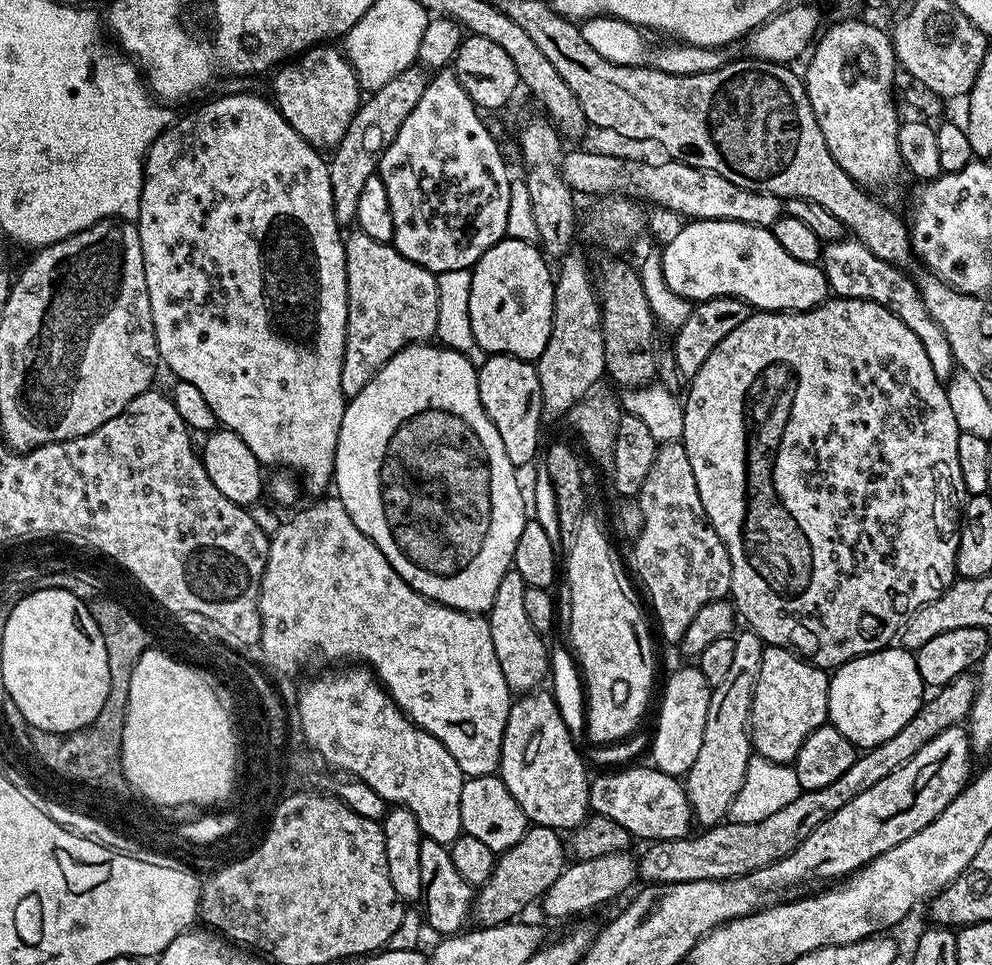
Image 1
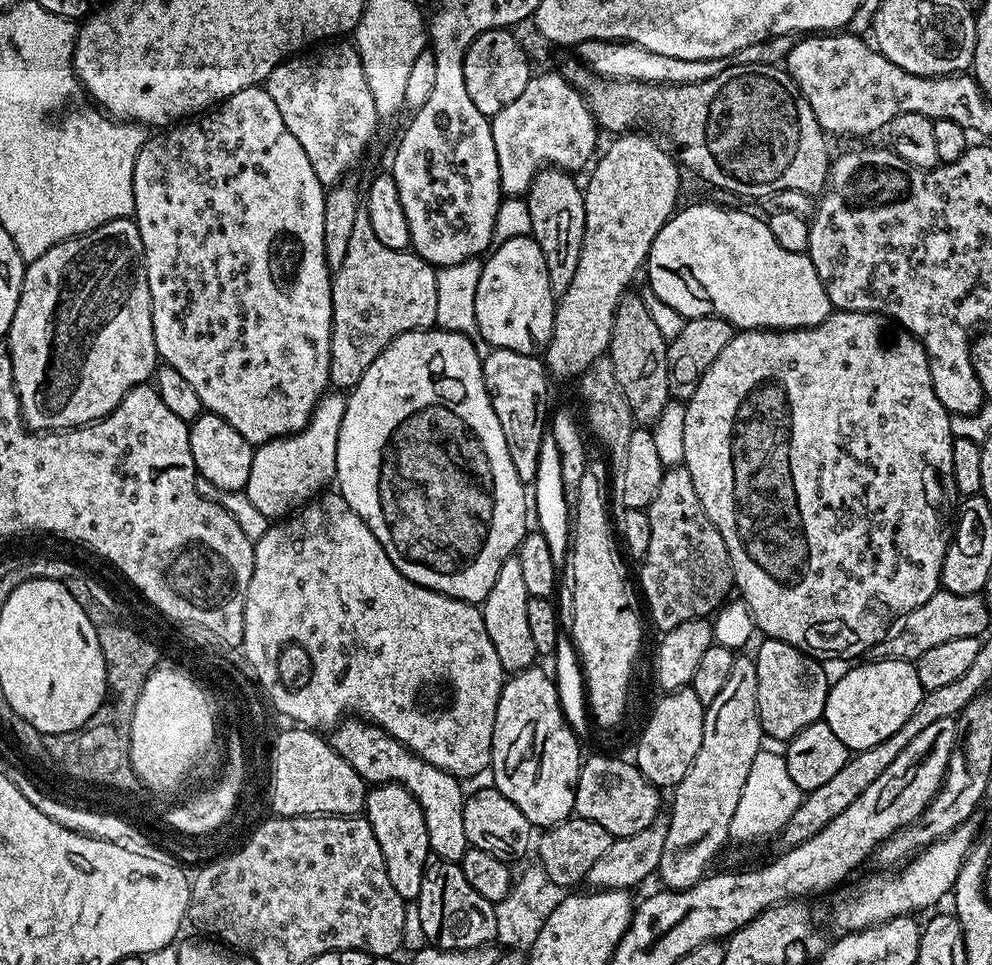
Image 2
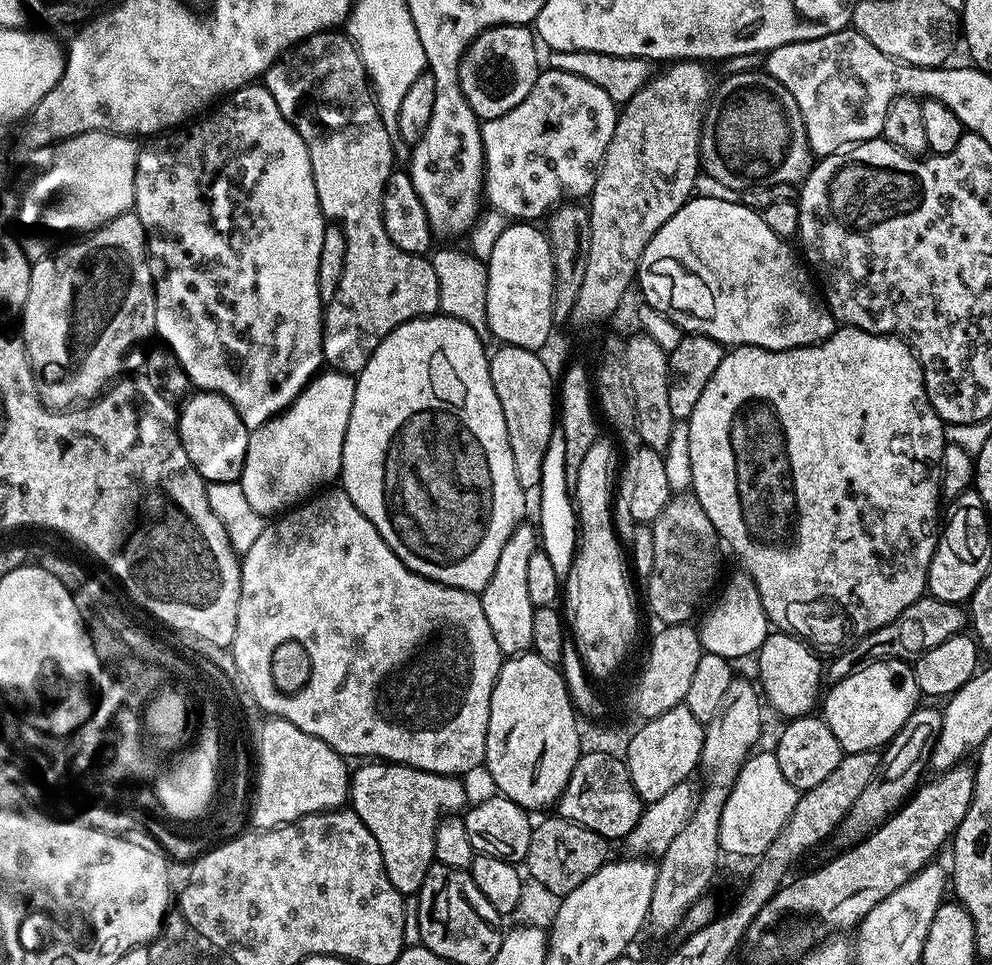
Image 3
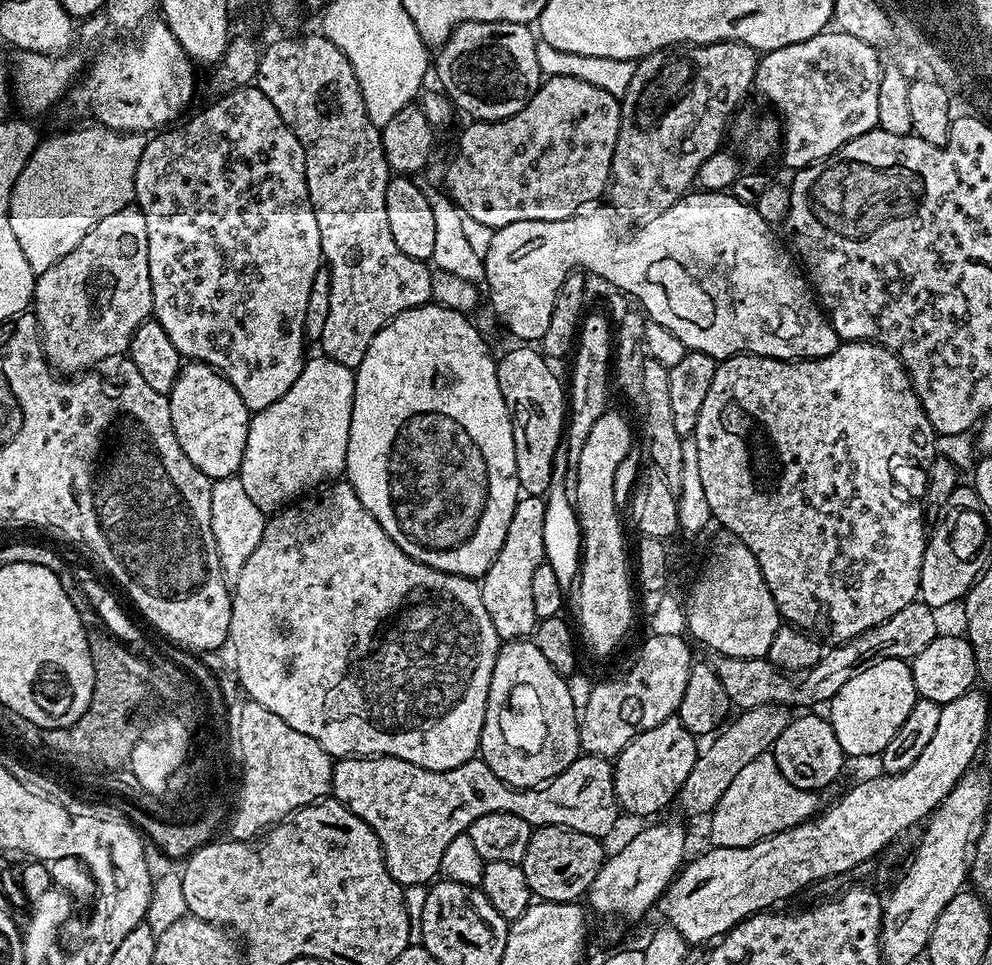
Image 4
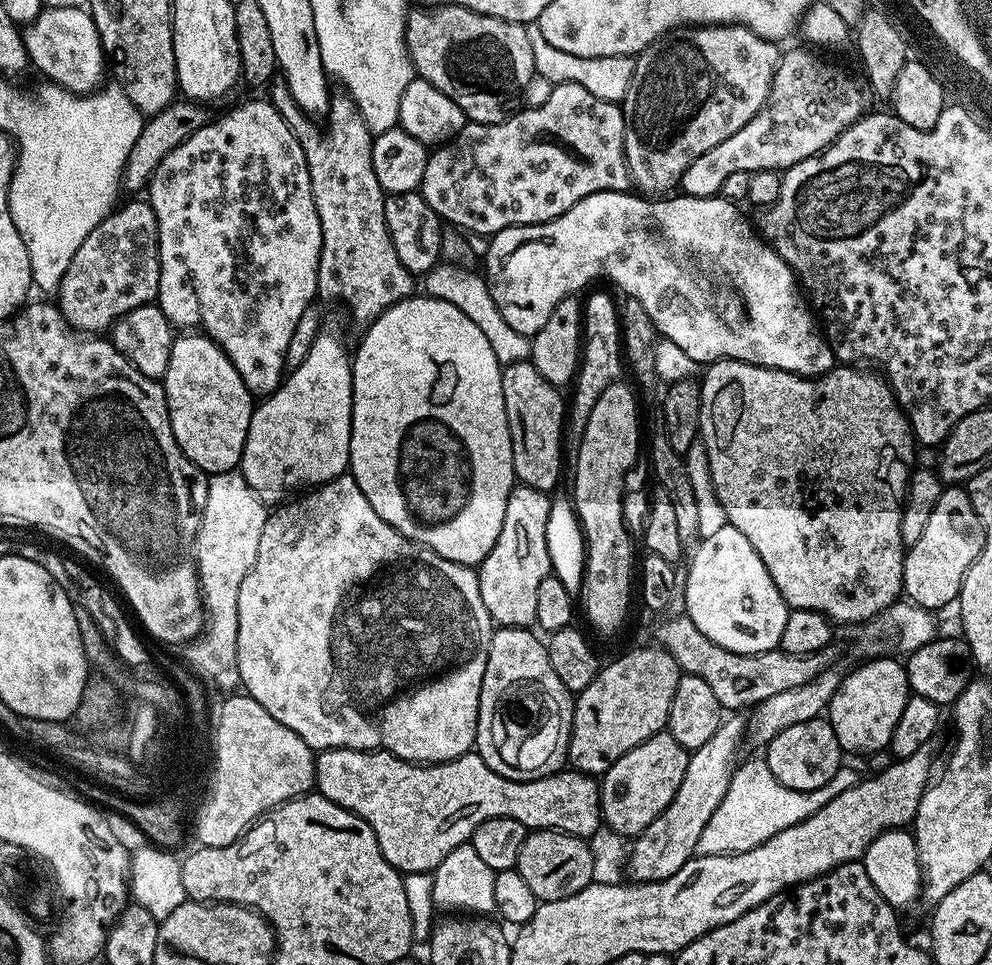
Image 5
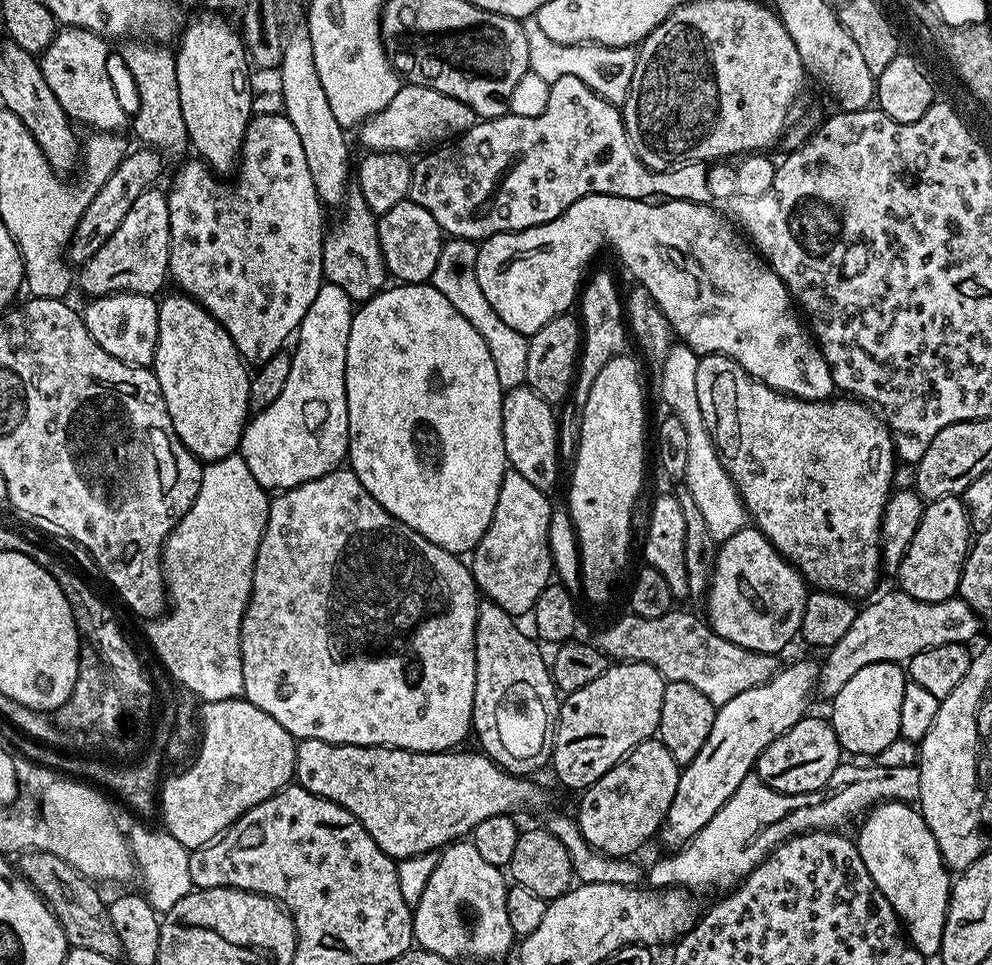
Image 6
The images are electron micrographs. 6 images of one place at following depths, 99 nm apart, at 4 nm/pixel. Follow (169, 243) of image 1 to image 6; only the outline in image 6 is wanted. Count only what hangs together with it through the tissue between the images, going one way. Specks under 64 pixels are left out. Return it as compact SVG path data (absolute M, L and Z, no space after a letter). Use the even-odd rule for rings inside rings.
M266 113L264 115L253 115L252 120L246 126L244 145L240 148L240 161L238 171L235 173L236 188L223 184L223 179L218 178L207 164L199 159L185 159L179 165L176 177L172 185L166 188L168 198L168 209L170 210L170 258L168 259L168 275L171 283L185 296L191 296L218 321L230 334L234 346L240 352L240 357L249 365L259 366L264 364L274 354L278 354L285 347L284 344L297 331L303 316L318 294L320 285L325 283L324 279L324 237L326 235L326 224L324 228L324 212L321 207L318 194L314 190L314 178L310 178L310 166L306 166L306 153L302 150L302 142L298 139L298 130L290 126L287 116L283 114Z

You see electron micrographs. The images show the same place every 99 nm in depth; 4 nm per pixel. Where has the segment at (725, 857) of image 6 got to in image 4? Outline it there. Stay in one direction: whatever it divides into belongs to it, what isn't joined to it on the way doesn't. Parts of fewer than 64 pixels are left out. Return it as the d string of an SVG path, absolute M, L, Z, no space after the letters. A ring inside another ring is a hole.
M771 752L758 754L754 762L749 762L734 777L734 782L722 794L718 806L710 813L712 820L713 845L722 848L735 848L742 844L753 844L811 820L821 811L821 793L810 788L794 786L778 770L778 762Z

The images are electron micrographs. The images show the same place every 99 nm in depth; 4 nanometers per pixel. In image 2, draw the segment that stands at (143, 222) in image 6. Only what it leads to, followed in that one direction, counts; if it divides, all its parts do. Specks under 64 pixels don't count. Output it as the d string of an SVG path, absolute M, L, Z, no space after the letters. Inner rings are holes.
M135 219L111 220L81 236L75 236L55 244L46 254L31 261L25 267L22 290L18 298L18 310L14 310L14 318L10 322L10 330L6 337L8 357L12 363L12 377L16 392L20 395L20 412L24 415L24 423L29 429L37 432L54 432L65 428L87 426L95 421L103 420L119 406L122 398L138 384L149 383L158 367L156 343L154 342L154 318L150 302L150 286L148 275L144 269L144 247L140 231Z

